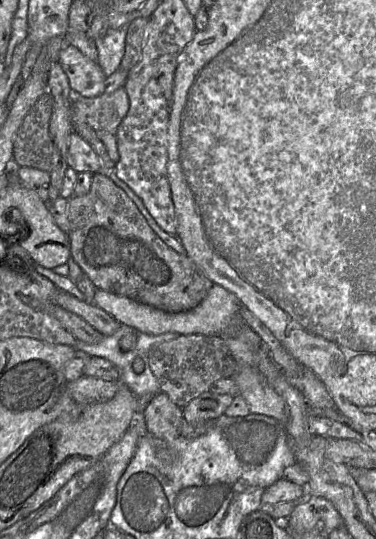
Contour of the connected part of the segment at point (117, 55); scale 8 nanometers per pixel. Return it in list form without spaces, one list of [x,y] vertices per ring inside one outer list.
[[[128,26],[109,29],[105,35],[96,39],[98,64],[107,76],[116,72],[120,67],[125,53],[127,32]]]

